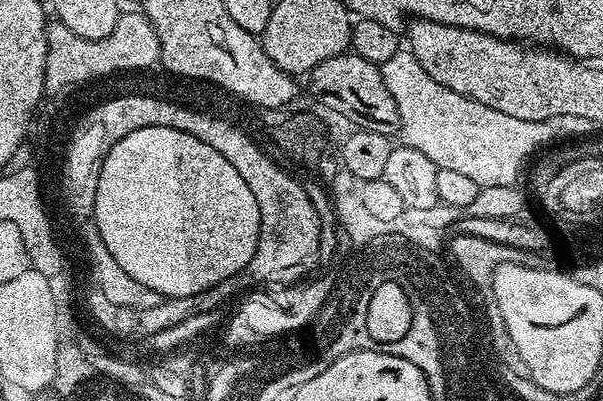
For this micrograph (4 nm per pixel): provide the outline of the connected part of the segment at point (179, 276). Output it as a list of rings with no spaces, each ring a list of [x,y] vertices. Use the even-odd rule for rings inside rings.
[[[140,127],[132,131],[116,143],[103,161],[103,169],[100,171],[98,192],[98,219],[102,227],[106,244],[113,250],[122,265],[129,269],[134,277],[141,278],[147,285],[153,285],[155,289],[165,290],[173,297],[187,297],[196,295],[205,289],[216,287],[221,280],[236,275],[250,259],[256,249],[257,237],[260,235],[260,207],[256,207],[256,195],[252,195],[252,187],[240,179],[238,172],[227,164],[224,155],[220,151],[212,151],[208,143],[200,143],[192,135],[184,131],[176,131],[172,127]]]

